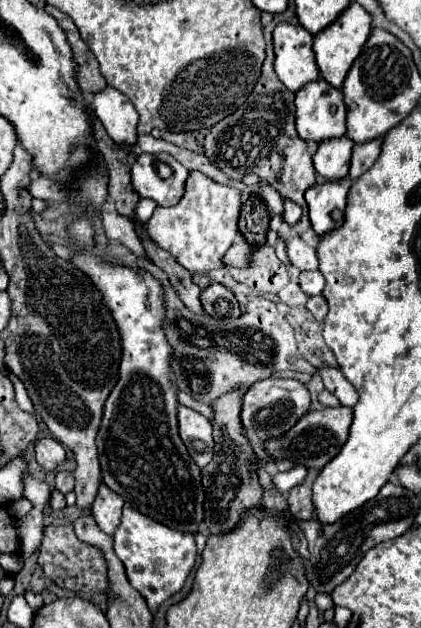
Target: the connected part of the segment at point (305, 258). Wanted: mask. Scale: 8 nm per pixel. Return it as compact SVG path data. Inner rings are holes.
M292 237L288 243L286 243L286 251L288 251L288 259L294 267L298 267L300 271L306 271L306 269L318 269L318 257L316 257L316 251L306 245L300 237Z

